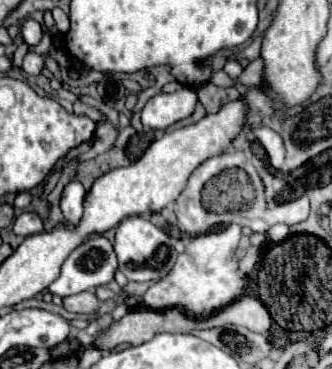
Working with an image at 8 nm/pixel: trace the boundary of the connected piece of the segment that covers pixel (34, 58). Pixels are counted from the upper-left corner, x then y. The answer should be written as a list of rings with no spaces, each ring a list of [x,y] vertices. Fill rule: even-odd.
[[[28,52],[28,54],[24,56],[24,66],[22,66],[22,70],[24,70],[26,74],[38,76],[38,74],[42,72],[42,68],[44,68],[44,66],[46,66],[46,58],[44,58],[42,54]]]

